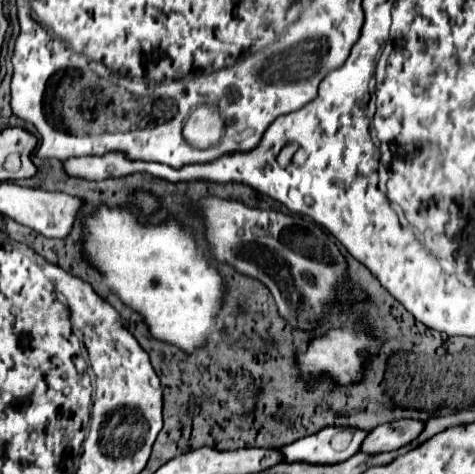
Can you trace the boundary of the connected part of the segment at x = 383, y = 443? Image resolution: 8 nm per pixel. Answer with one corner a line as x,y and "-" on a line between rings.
398,419
396,423
384,423
370,431
360,451
364,453
394,451
416,439
424,431
424,425
426,423
420,423
420,419

